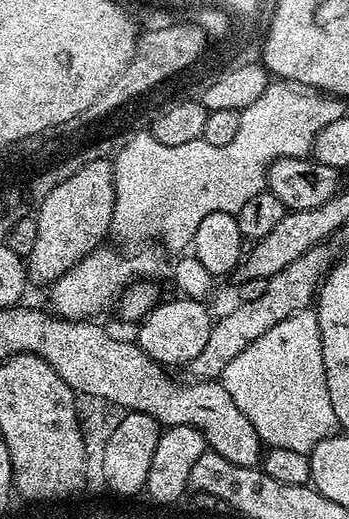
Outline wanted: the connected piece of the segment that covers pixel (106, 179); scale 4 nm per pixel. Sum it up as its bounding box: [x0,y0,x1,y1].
[26,158,116,285]

